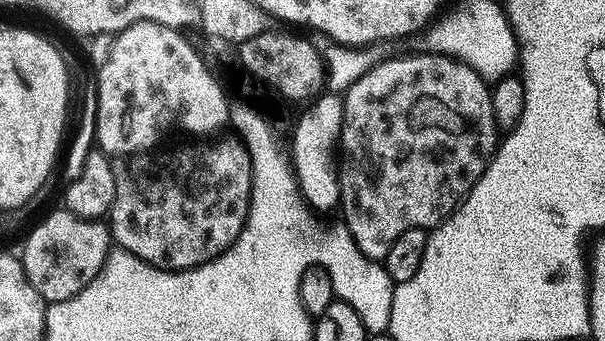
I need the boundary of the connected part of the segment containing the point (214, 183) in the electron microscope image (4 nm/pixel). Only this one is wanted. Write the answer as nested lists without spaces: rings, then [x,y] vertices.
[[[233,137],[223,140],[222,143],[215,144],[214,147],[213,144],[206,146],[203,159],[194,162],[192,165],[182,157],[178,158],[173,164],[176,171],[169,171],[169,179],[167,180],[137,180],[134,177],[119,176],[115,181],[115,201],[113,202],[113,208],[108,213],[107,223],[111,228],[112,238],[115,240],[118,248],[130,251],[135,257],[147,261],[152,267],[163,267],[166,271],[187,271],[191,267],[198,267],[200,263],[211,261],[217,255],[222,255],[239,237],[239,233],[243,229],[245,218],[249,212],[253,170],[250,167],[249,154],[245,149],[244,143]]]

